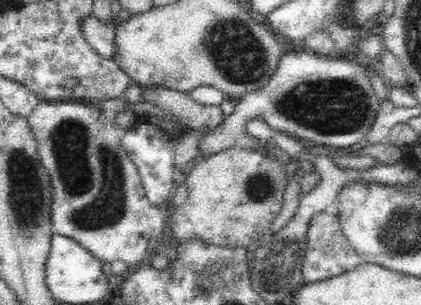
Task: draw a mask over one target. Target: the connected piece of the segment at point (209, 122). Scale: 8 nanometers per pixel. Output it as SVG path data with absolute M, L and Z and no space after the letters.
M142 86L142 101L159 107L169 117L175 117L189 129L200 129L209 133L217 128L225 117L219 105L203 105L193 100L189 92L181 92L164 86Z

